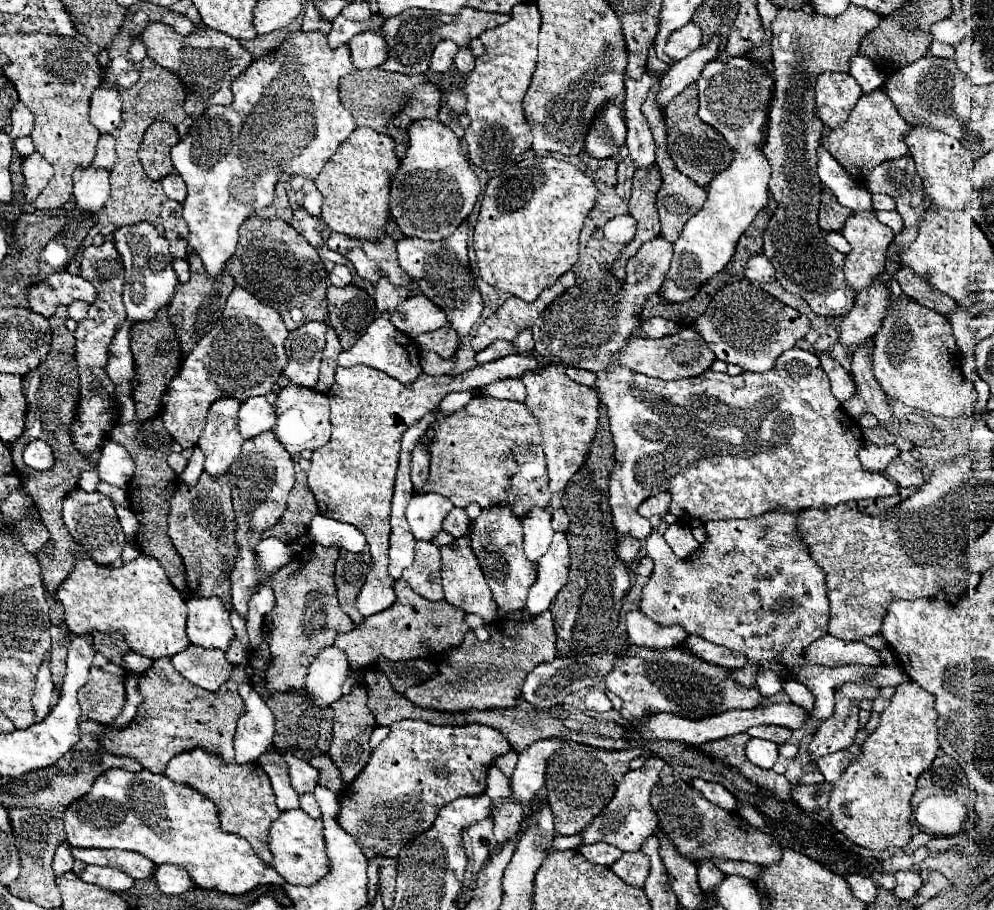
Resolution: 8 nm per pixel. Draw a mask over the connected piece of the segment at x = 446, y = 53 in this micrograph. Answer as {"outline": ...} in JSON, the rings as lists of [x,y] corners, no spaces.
{"outline":[[[451,40],[439,42],[437,48],[435,48],[435,52],[433,52],[433,58],[431,58],[431,66],[429,68],[433,72],[447,72],[447,70],[451,70],[453,58],[455,58],[457,50],[459,50],[459,46],[453,44]]]}

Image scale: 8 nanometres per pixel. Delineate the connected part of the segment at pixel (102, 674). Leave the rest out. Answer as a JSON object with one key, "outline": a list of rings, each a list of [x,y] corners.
{"outline":[[[97,652],[89,680],[79,690],[79,704],[89,720],[111,724],[125,704],[125,670]]]}

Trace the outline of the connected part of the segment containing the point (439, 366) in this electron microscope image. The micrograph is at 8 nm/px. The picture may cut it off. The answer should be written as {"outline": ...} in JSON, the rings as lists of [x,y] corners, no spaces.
{"outline":[[[421,352],[421,368],[425,374],[447,374],[455,364],[455,358],[443,360],[435,352]]]}

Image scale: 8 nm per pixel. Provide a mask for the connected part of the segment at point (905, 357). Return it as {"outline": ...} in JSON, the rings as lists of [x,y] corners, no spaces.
{"outline":[[[893,300],[873,348],[873,374],[883,392],[905,406],[927,410],[949,420],[967,418],[975,412],[977,390],[963,376],[963,354],[959,352],[949,320],[913,300]]]}

